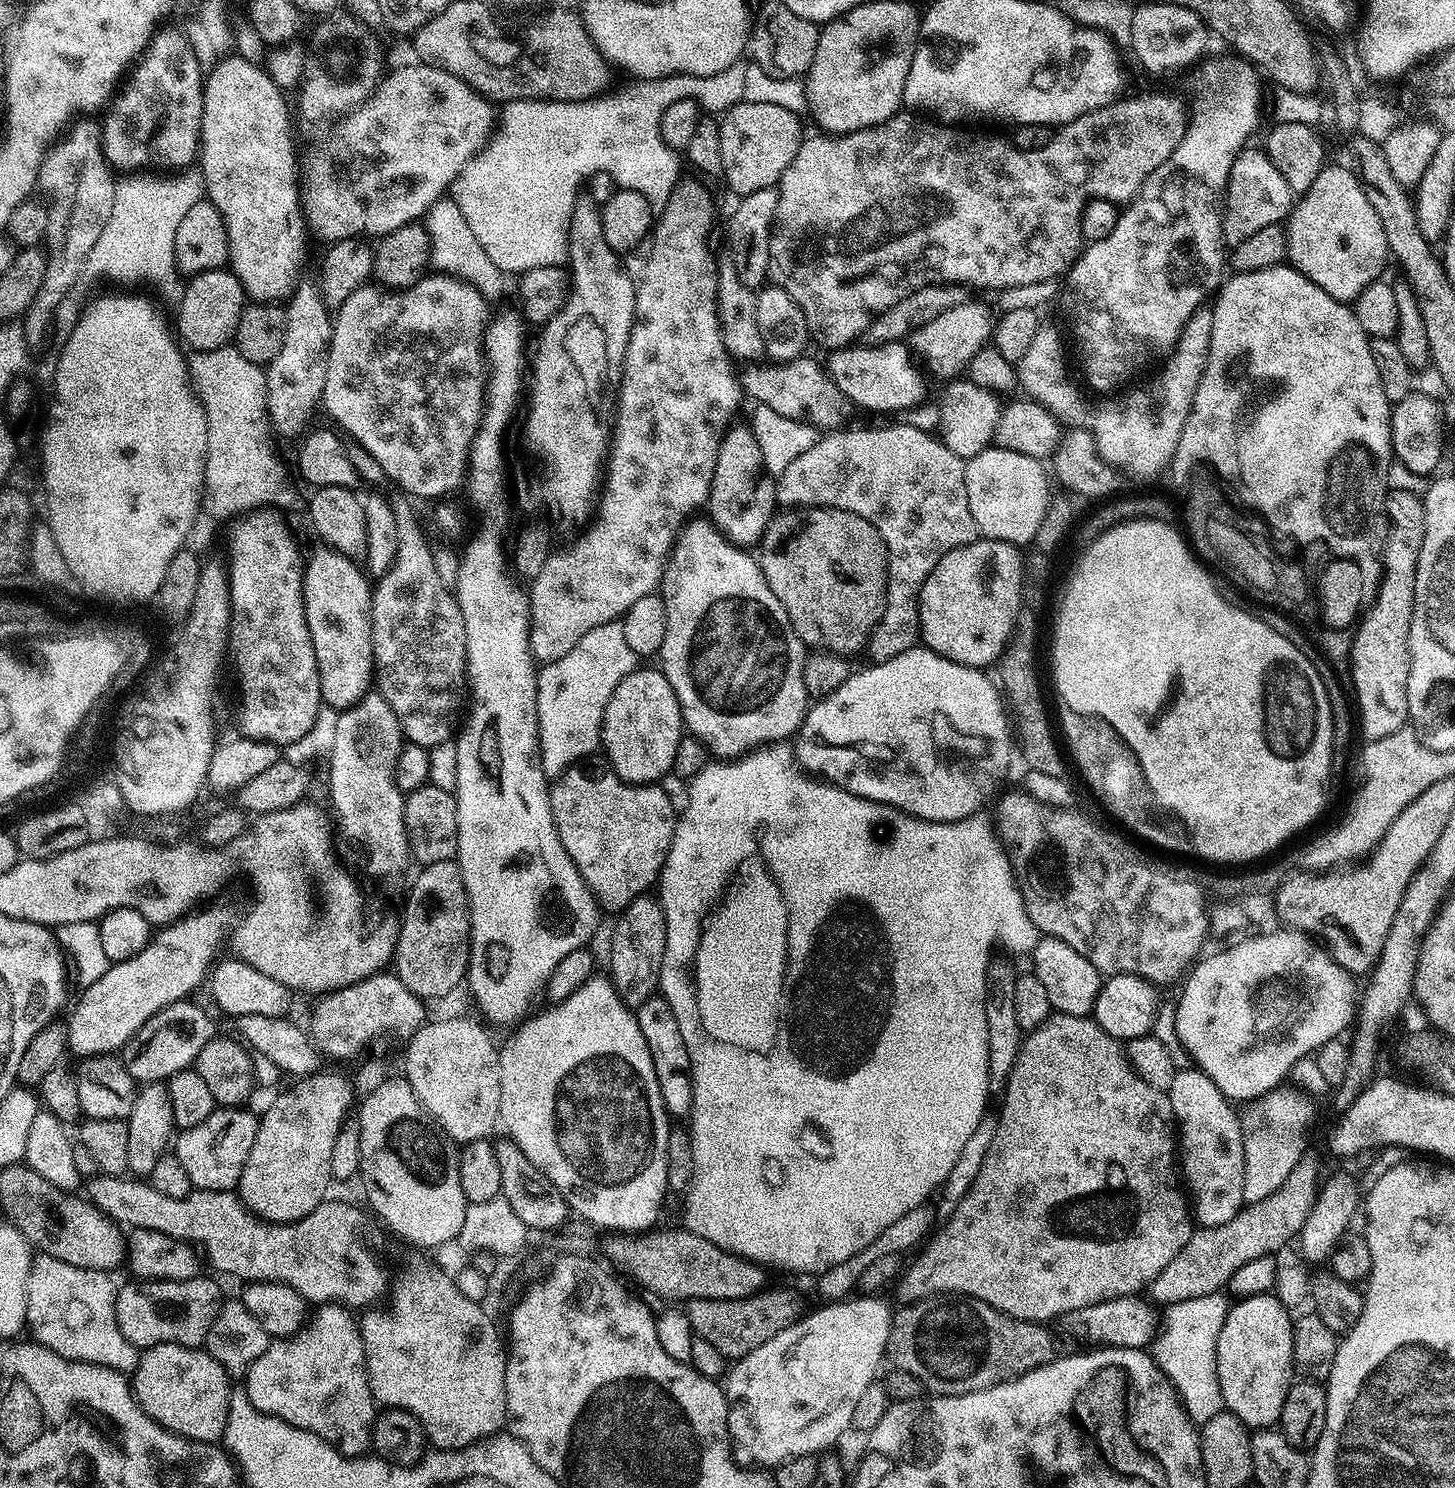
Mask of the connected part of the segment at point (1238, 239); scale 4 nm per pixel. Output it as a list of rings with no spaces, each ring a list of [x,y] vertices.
[[[1245,147],[1236,153],[1230,166],[1228,189],[1224,191],[1222,234],[1229,249],[1237,248],[1265,226],[1283,225],[1294,207],[1294,193],[1290,186],[1286,186],[1286,178],[1278,174],[1274,162],[1270,162],[1264,151],[1252,147]]]

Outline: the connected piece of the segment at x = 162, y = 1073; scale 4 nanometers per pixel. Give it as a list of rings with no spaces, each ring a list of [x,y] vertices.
[[[191,999],[179,1000],[166,1006],[132,1035],[122,1052],[122,1063],[137,1082],[167,1081],[169,1076],[191,1069],[198,1050],[217,1035],[218,1029],[208,1012]]]

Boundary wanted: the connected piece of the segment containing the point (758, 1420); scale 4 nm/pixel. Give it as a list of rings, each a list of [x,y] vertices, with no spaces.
[[[860,1294],[855,1298],[840,1300],[836,1304],[826,1304],[817,1307],[817,1312],[801,1315],[799,1320],[794,1321],[786,1330],[774,1334],[770,1342],[762,1342],[750,1354],[739,1357],[736,1364],[731,1365],[727,1373],[728,1384],[726,1383],[726,1395],[728,1397],[728,1434],[732,1438],[733,1453],[741,1465],[759,1466],[764,1470],[775,1469],[776,1465],[784,1463],[785,1460],[795,1456],[811,1456],[813,1454],[823,1453],[844,1431],[849,1431],[852,1419],[854,1418],[854,1406],[858,1402],[858,1397],[866,1391],[866,1386],[870,1386],[877,1379],[876,1371],[880,1368],[880,1359],[885,1359],[888,1351],[888,1339],[892,1329],[892,1318],[894,1315],[893,1305],[888,1305],[880,1294]]]

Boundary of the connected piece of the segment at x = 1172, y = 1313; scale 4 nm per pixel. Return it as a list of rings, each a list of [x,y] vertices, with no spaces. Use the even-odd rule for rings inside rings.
[[[1223,1291],[1206,1294],[1202,1298],[1190,1298],[1186,1302],[1169,1304],[1163,1309],[1162,1319],[1150,1343],[1151,1359],[1156,1361],[1162,1374],[1172,1384],[1185,1412],[1197,1426],[1203,1426],[1210,1418],[1214,1418],[1214,1414],[1225,1411],[1222,1390],[1218,1386],[1216,1347],[1218,1346],[1218,1334],[1222,1330],[1222,1322],[1226,1322],[1229,1307],[1229,1297]]]

